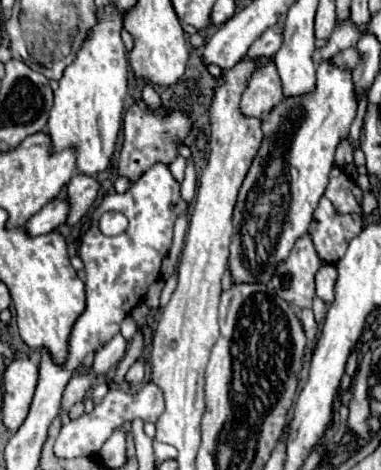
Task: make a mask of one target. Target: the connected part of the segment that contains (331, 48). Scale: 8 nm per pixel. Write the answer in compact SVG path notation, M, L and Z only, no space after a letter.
M345 21L341 25L337 25L335 31L333 31L333 35L327 39L327 45L319 47L315 51L315 55L313 55L315 65L319 65L321 61L327 61L329 57L333 57L333 55L337 55L337 53L341 53L341 51L345 51L349 47L355 47L357 39L359 39L359 33L351 25L351 21Z

